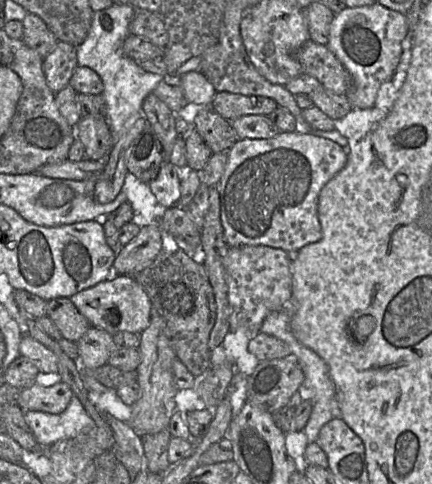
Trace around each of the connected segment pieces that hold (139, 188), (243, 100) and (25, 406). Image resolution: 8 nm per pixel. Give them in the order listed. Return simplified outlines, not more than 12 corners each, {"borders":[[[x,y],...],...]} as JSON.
{"borders":[[[127,173],[122,192],[133,224],[160,226],[167,208],[148,183]],[[218,92],[210,107],[232,122],[268,116],[269,97]],[[64,382],[21,390],[24,411],[60,414],[73,396]]]}

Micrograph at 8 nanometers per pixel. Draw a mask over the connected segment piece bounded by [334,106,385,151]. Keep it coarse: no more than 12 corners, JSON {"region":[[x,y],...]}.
{"region":[[375,106],[334,119],[349,151],[385,118]]}

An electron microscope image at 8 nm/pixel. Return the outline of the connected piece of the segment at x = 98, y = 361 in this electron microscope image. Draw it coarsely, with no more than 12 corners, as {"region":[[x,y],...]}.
{"region":[[92,326],[75,343],[82,368],[107,364],[120,347]]}

